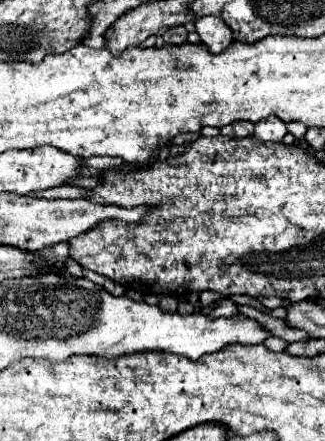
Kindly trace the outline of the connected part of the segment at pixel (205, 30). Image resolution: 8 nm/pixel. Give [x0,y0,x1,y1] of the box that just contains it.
[195,17,233,53]

